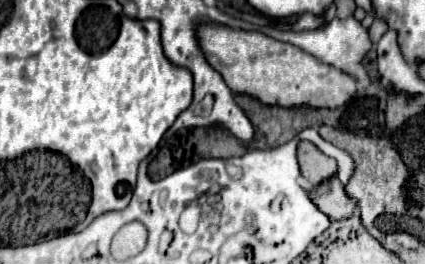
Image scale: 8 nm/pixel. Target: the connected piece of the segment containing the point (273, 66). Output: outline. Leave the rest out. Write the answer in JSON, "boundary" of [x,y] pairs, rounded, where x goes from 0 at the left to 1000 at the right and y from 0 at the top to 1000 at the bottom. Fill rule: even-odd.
{"boundary":[[[482,91],[468,106],[468,152],[487,235],[525,288],[548,356],[581,356],[624,402],[727,402],[784,417],[816,394],[840,348],[840,311],[807,265],[779,258],[699,174],[642,152],[614,121],[572,121],[534,98]]]}

